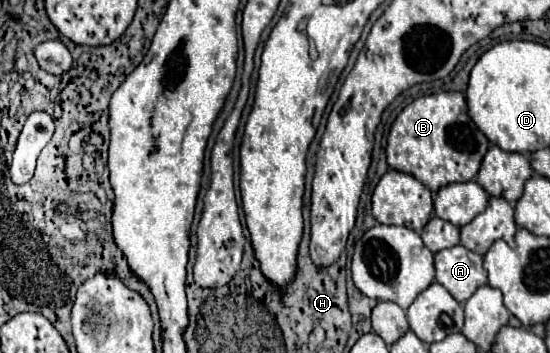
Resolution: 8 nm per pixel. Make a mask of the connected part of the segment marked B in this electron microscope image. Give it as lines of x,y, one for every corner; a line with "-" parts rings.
439,92
413,100
393,122
387,140
387,162
393,170
421,180
431,192
447,184
469,182
489,150
489,140
467,114
467,102
461,92

